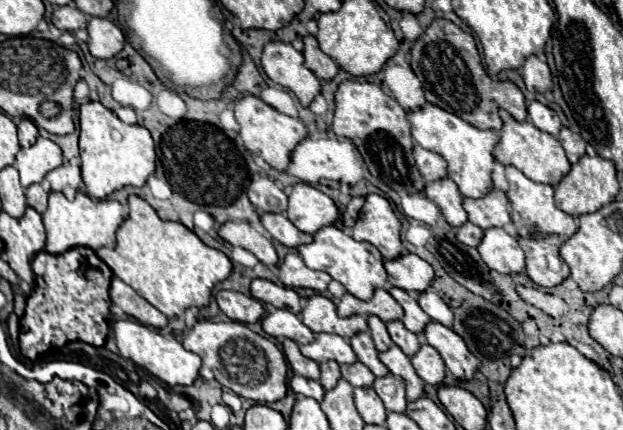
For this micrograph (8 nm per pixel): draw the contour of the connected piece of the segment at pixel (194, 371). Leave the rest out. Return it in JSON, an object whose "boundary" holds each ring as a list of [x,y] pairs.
{"boundary":[[[124,319],[114,323],[114,335],[116,335],[116,345],[120,349],[120,355],[124,359],[132,359],[136,365],[148,369],[154,377],[158,377],[162,383],[174,387],[174,385],[192,385],[198,377],[200,371],[200,357],[196,353],[190,353],[178,343],[174,337],[166,337],[158,333],[156,329],[150,329],[138,321]]]}

